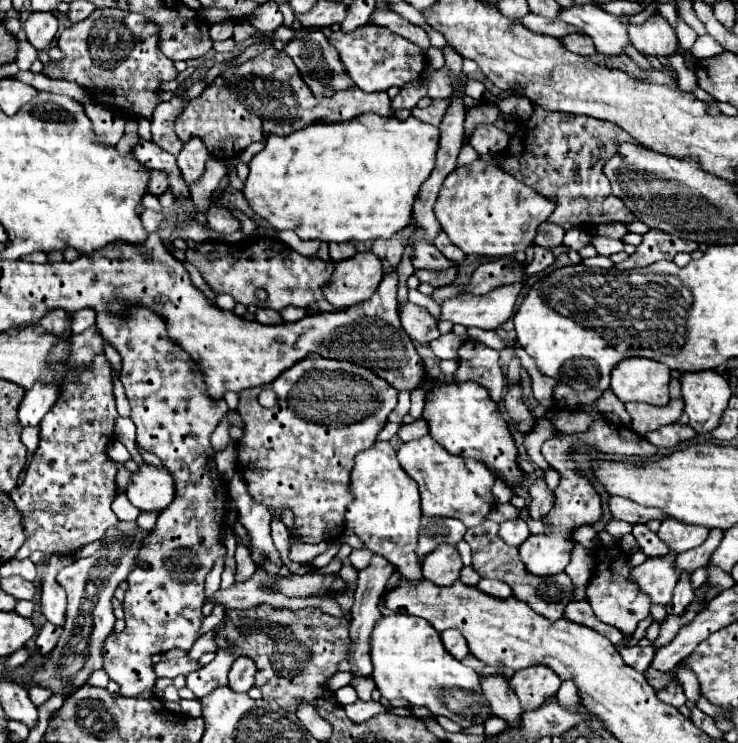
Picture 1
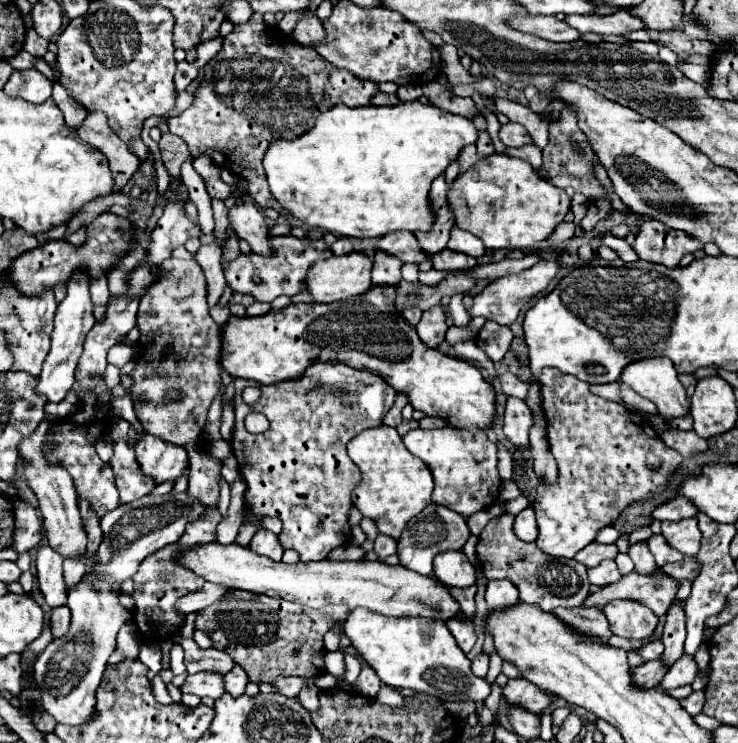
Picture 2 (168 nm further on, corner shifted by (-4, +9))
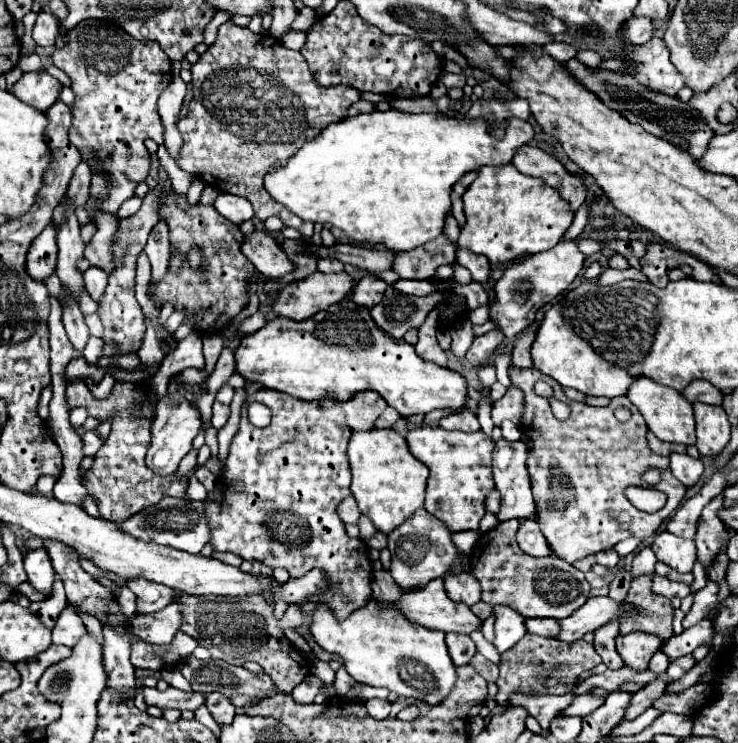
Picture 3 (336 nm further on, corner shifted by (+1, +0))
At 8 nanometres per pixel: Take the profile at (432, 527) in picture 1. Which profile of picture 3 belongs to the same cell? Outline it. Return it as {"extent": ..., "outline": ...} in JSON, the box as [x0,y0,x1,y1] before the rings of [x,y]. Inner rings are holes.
{"extent":[388,509,470,587],"outline":[[[418,509],[408,521],[388,535],[388,549],[392,553],[390,573],[394,581],[404,587],[424,587],[428,581],[442,577],[456,561],[460,561],[464,571],[470,571],[468,555],[460,553],[456,545],[452,545],[452,531],[426,509]]]}

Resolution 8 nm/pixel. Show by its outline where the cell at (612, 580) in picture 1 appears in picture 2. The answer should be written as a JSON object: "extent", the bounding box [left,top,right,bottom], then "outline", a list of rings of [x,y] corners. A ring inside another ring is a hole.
{"extent":[605,602,659,640],"outline":[[[613,602],[609,608],[605,608],[605,616],[609,620],[611,632],[629,640],[645,640],[653,636],[659,622],[649,608],[633,602]]]}

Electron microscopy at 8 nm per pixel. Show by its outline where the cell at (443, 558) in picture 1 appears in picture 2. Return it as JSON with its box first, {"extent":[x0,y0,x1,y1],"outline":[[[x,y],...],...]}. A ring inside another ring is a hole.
{"extent":[433,552,477,588],"outline":[[[441,552],[441,556],[437,556],[437,560],[433,562],[433,574],[443,584],[457,588],[473,586],[477,580],[475,568],[463,552]]]}

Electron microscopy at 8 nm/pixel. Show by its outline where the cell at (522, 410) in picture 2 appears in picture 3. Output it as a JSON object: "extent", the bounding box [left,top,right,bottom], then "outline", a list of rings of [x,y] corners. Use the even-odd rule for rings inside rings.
{"extent":[494,439,536,521],"outline":[[[500,439],[494,447],[494,481],[496,481],[496,489],[502,495],[502,507],[498,511],[498,519],[506,521],[506,519],[528,519],[536,513],[534,507],[534,499],[532,499],[532,489],[530,489],[530,473],[528,473],[528,465],[526,465],[526,457],[528,457],[528,447],[522,441],[506,441]]]}

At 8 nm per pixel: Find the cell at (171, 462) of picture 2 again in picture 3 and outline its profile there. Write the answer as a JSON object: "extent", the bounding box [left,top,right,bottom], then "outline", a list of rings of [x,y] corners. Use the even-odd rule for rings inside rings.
{"extent":[146,395,200,475],"outline":[[[166,395],[156,403],[156,415],[152,419],[152,443],[146,453],[146,465],[156,475],[172,475],[178,469],[182,457],[192,449],[192,439],[200,429],[200,413],[190,407],[184,397]]]}

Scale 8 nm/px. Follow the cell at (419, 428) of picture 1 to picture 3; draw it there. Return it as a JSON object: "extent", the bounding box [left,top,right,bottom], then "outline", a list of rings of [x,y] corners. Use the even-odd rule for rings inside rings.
{"extent":[438,409,480,433],"outline":[[[464,409],[464,413],[452,413],[452,415],[446,415],[440,419],[438,423],[442,429],[448,429],[448,431],[464,431],[464,433],[472,433],[472,431],[480,431],[480,423],[476,419],[476,415],[468,409]]]}

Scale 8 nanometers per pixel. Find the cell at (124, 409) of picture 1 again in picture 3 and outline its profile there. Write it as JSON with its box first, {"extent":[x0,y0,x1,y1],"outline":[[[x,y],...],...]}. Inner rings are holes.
{"extent":[84,337,104,367],"outline":[[[90,337],[88,339],[88,345],[84,349],[84,359],[90,367],[98,367],[98,361],[102,357],[102,351],[104,351],[104,341],[98,339],[98,337]]]}

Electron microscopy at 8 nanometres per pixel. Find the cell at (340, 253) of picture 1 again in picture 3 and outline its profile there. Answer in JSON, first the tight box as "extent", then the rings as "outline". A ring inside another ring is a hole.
{"extent":[318,257,344,273],"outline":[[[322,257],[322,259],[318,259],[318,271],[322,271],[322,273],[342,273],[344,263],[336,261],[334,257]]]}

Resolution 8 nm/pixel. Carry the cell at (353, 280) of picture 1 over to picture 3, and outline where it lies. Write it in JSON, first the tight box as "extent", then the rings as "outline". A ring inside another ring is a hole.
{"extent":[274,273,354,321],"outline":[[[312,273],[306,279],[292,281],[274,299],[274,311],[294,321],[304,321],[318,311],[328,309],[350,297],[354,279],[344,273]]]}

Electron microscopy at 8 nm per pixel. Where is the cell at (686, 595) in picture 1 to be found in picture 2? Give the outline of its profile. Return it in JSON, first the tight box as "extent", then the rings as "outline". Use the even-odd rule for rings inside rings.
{"extent":[661,600,685,668],"outline":[[[679,600],[667,612],[667,624],[665,624],[661,642],[665,646],[661,662],[667,668],[671,668],[681,658],[683,642],[685,642],[685,612],[683,612]]]}

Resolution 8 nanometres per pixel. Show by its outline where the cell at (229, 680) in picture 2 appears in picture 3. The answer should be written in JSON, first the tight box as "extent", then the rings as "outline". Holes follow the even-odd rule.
{"extent":[206,693,236,725],"outline":[[[210,693],[210,695],[206,695],[208,699],[206,699],[206,707],[210,709],[210,713],[212,713],[212,717],[216,719],[216,723],[218,725],[222,725],[222,723],[232,723],[232,719],[234,719],[234,711],[236,711],[236,707],[230,703],[230,699],[226,697],[226,695],[222,695],[222,693]]]}

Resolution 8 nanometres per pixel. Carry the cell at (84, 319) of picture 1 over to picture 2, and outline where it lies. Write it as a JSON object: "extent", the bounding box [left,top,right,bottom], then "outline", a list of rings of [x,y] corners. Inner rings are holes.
{"extent":[91,276,111,306],"outline":[[[99,276],[99,278],[93,278],[91,282],[91,300],[93,304],[101,304],[105,306],[109,302],[111,294],[109,294],[109,288],[107,288],[107,276]]]}

